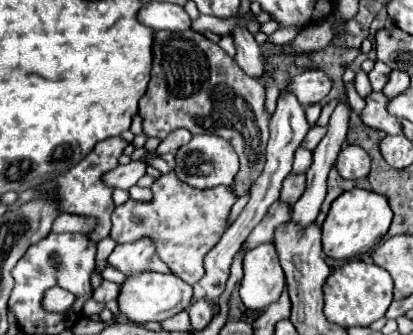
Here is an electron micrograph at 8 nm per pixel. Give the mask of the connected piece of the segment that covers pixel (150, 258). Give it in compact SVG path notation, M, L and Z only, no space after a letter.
M146 238L136 240L130 244L118 244L114 252L108 256L108 262L124 274L134 274L140 270L156 270L156 272L170 272L170 268L156 256L154 240Z

